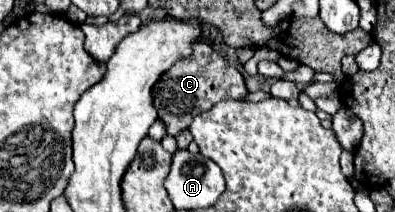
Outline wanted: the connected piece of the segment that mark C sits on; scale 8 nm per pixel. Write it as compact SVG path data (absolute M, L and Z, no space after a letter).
M204 42L194 44L194 52L186 60L178 60L154 86L154 106L158 110L158 118L166 124L170 136L186 130L194 120L194 114L206 112L220 100L242 100L248 94L242 74L228 66L228 62L212 50L212 46Z

